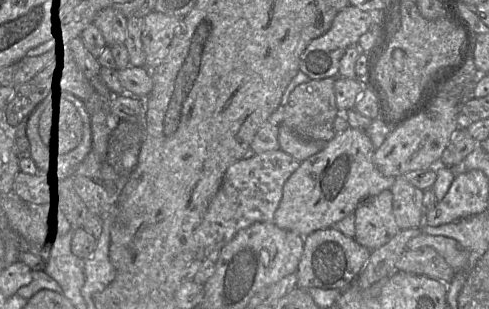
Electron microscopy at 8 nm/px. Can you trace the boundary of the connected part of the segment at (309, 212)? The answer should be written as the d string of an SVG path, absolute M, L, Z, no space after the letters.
M348 127L327 142L324 149L301 162L299 168L287 179L283 195L274 215L274 223L281 229L306 237L314 231L333 227L351 213L367 198L391 189L396 177L382 175L373 162L375 148L362 129Z

